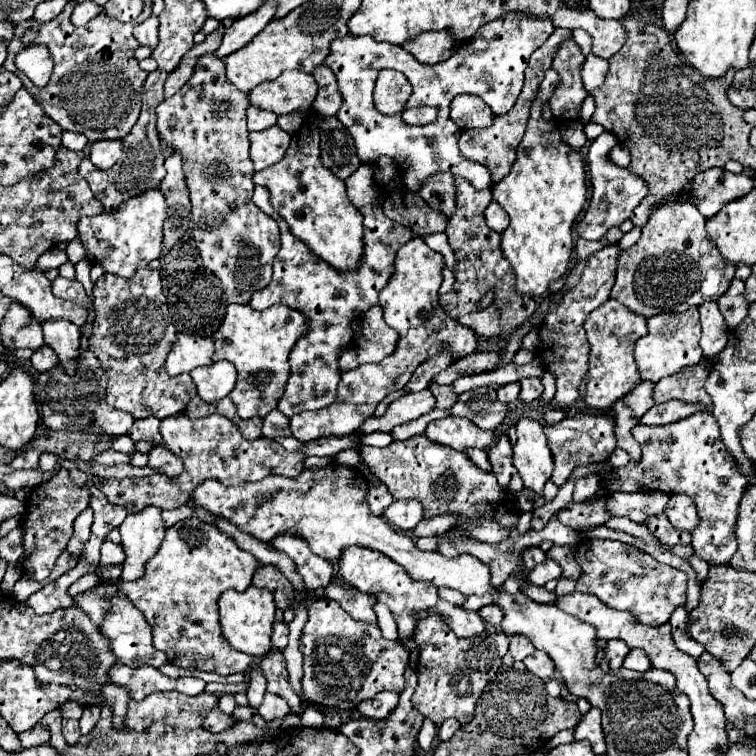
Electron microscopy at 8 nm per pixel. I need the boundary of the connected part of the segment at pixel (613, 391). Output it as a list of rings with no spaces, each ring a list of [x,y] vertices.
[[[609,298],[605,304],[595,308],[587,316],[585,332],[591,344],[591,356],[589,356],[589,370],[579,386],[579,396],[591,408],[607,410],[639,384],[633,348],[635,342],[647,334],[647,320],[641,314],[633,314],[627,306],[621,306],[621,302]]]

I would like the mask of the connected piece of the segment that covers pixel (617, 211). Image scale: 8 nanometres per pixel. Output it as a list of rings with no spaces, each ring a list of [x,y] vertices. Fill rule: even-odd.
[[[603,132],[589,146],[587,162],[589,162],[589,172],[591,172],[593,196],[591,196],[591,202],[589,202],[589,208],[587,208],[585,216],[583,216],[583,220],[577,224],[577,234],[581,238],[585,238],[585,240],[599,240],[599,238],[603,238],[609,228],[619,226],[621,222],[631,218],[635,206],[639,206],[639,202],[647,196],[647,184],[641,178],[631,174],[627,168],[615,166],[609,160],[609,150],[615,144],[617,144],[615,136],[611,132]]]

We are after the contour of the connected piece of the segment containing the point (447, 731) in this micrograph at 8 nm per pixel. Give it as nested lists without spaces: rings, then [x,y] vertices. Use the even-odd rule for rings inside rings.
[[[449,718],[449,720],[445,720],[441,726],[439,726],[439,730],[437,730],[437,736],[439,736],[439,740],[449,740],[457,730],[459,730],[459,722],[457,720],[453,720],[453,718]]]

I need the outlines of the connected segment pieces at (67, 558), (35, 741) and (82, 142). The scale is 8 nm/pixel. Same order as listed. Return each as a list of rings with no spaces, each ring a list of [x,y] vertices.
[[[65,550],[65,554],[61,554],[61,556],[57,558],[55,568],[51,570],[51,574],[49,574],[49,578],[47,578],[47,584],[49,584],[49,582],[55,582],[59,576],[63,576],[67,570],[71,570],[73,564],[77,564],[77,560],[79,560],[79,558],[73,558],[73,556]]]
[[[39,722],[37,726],[33,726],[29,732],[21,732],[17,734],[19,736],[19,742],[23,748],[31,748],[31,746],[41,746],[45,742],[51,740],[51,732],[49,732],[49,726]]]
[[[63,132],[63,146],[79,152],[79,150],[85,150],[87,138],[83,134],[77,134],[77,132]]]

